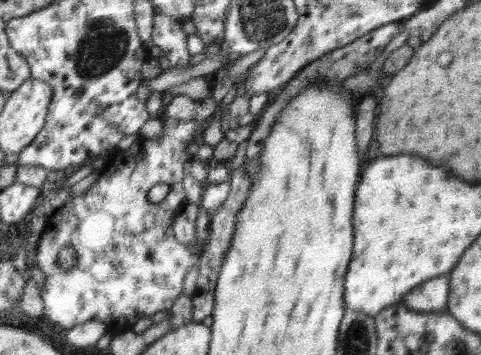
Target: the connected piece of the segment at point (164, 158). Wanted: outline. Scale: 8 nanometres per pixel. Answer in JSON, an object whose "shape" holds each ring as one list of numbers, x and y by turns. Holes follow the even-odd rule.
{"shape":[[161,116,164,125,163,136,159,139,145,139,141,136,135,144,125,150,117,150,99,173,99,179,80,195,71,197,55,210,37,243,37,266,45,274,43,282,44,316,63,329,97,320,105,324,106,333,117,336,130,331,135,323,145,316,152,317,159,311,171,312,173,302,181,296,183,281,187,273,200,264,195,245,181,244,172,231,174,220,181,214,187,196,183,192,183,166,191,160,185,152,198,122],[165,182,170,186,166,197,159,203,150,203,147,194,155,184],[66,246,77,253,77,266,62,273,57,266,57,256]]}

